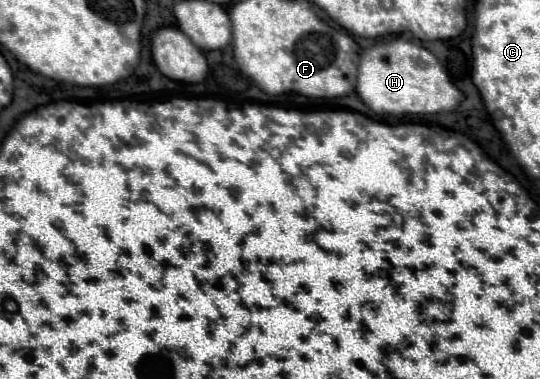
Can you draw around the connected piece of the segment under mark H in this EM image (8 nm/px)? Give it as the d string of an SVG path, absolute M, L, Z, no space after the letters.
M392 39L362 51L356 93L374 113L386 115L432 115L452 111L462 101L462 93L458 93L440 61L428 49L404 39Z

